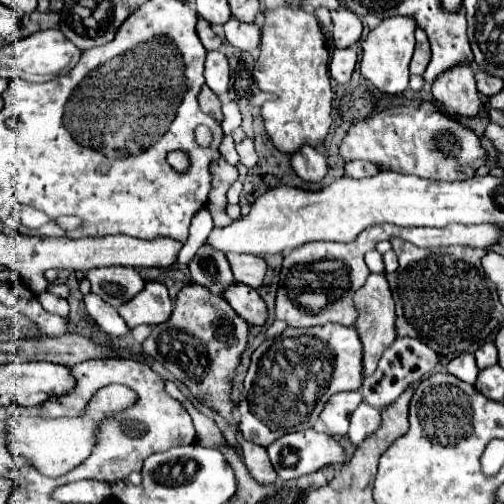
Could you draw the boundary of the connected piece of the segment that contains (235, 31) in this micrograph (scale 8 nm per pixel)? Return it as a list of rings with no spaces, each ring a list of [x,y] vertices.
[[[230,18],[224,24],[224,34],[226,34],[226,40],[234,48],[244,50],[244,52],[252,52],[260,44],[260,26],[258,24],[244,24],[244,22]]]

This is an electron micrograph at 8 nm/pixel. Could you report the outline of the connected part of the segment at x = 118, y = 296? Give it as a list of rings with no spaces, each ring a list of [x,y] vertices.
[[[110,266],[90,270],[86,276],[92,284],[92,292],[114,308],[132,300],[144,288],[144,280],[134,268]]]

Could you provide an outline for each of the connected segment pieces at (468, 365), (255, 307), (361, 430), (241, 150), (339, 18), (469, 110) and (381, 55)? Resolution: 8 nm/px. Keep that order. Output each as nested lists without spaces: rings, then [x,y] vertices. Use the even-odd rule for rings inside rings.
[[[462,352],[456,358],[452,358],[448,362],[448,372],[454,374],[456,378],[468,382],[468,384],[474,384],[476,376],[478,376],[478,366],[476,366],[476,360],[474,360],[474,354]]]
[[[236,284],[226,290],[224,298],[234,308],[234,312],[240,314],[240,318],[248,322],[248,326],[264,326],[266,324],[268,308],[254,288]]]
[[[362,402],[354,414],[350,416],[350,430],[348,430],[348,438],[354,442],[354,444],[360,444],[364,442],[366,436],[374,434],[374,430],[378,430],[382,418],[380,418],[380,412],[374,410],[370,404]]]
[[[246,138],[242,144],[238,144],[236,150],[238,150],[238,154],[240,154],[240,162],[242,162],[246,168],[254,168],[254,166],[256,166],[258,156],[256,156],[256,152],[254,152],[254,144],[252,144],[250,138]]]
[[[348,8],[332,10],[332,22],[334,22],[332,36],[338,48],[350,48],[358,44],[362,36],[362,22],[354,12],[350,12]]]
[[[470,64],[454,66],[454,70],[446,70],[442,78],[432,82],[434,100],[446,112],[458,112],[464,116],[476,116],[480,108],[480,92],[476,88],[474,70]]]
[[[384,18],[362,42],[360,72],[384,94],[400,94],[408,88],[408,64],[414,54],[414,18]]]

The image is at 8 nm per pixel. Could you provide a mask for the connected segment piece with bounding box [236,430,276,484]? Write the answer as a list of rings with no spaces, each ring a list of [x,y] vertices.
[[[236,430],[236,438],[238,438],[238,444],[240,444],[242,452],[244,452],[244,464],[250,470],[250,474],[254,476],[254,480],[260,482],[260,484],[274,482],[276,480],[276,472],[274,472],[274,468],[270,464],[266,448],[264,446],[256,446],[252,442],[246,442],[242,438],[242,434],[238,434],[238,430]]]

